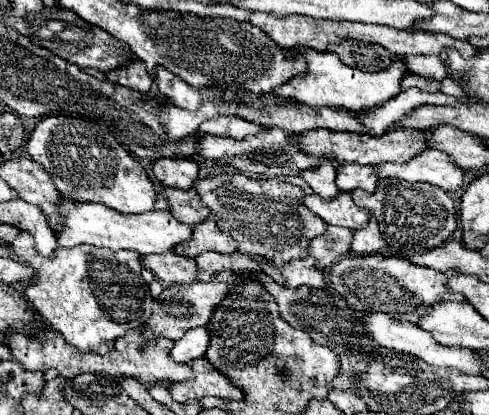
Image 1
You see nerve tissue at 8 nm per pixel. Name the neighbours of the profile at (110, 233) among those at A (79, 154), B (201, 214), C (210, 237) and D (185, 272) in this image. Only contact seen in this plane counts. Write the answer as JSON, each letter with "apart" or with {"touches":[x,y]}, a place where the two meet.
{"A":{"touches":[107,206]},"B":{"touches":[179,220]},"C":{"touches":[185,241]},"D":{"touches":[156,253]}}

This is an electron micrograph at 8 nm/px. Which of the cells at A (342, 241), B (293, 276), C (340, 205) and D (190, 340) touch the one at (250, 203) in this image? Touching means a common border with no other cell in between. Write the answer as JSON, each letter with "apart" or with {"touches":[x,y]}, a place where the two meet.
{"A":{"touches":[315,238]},"B":{"touches":[284,264]},"C":{"touches":[313,212]},"D":"apart"}

